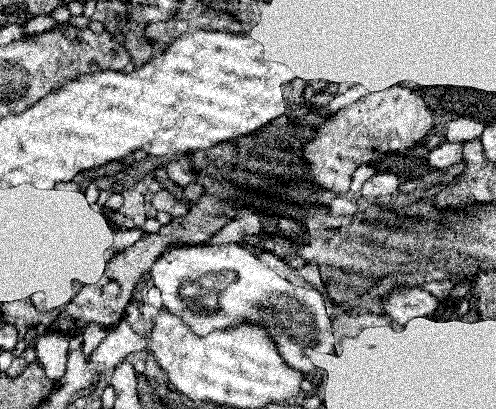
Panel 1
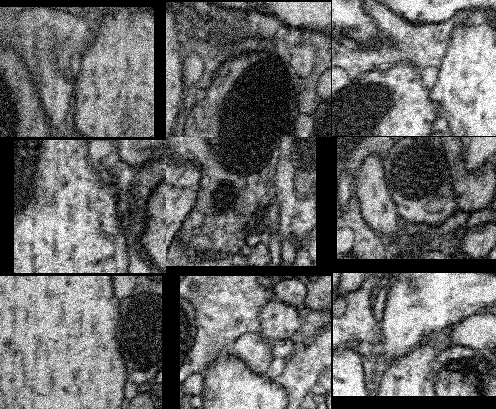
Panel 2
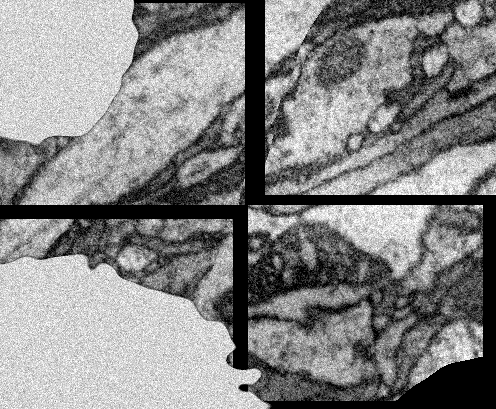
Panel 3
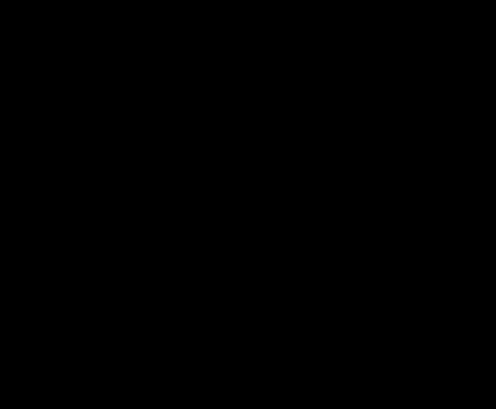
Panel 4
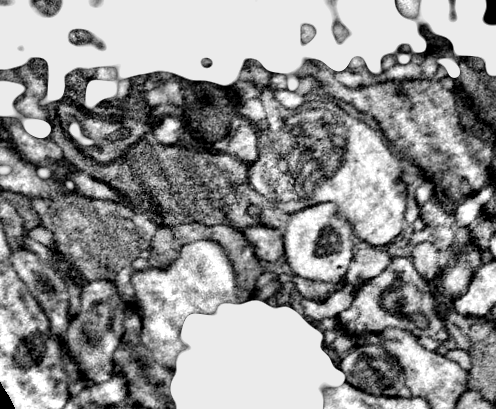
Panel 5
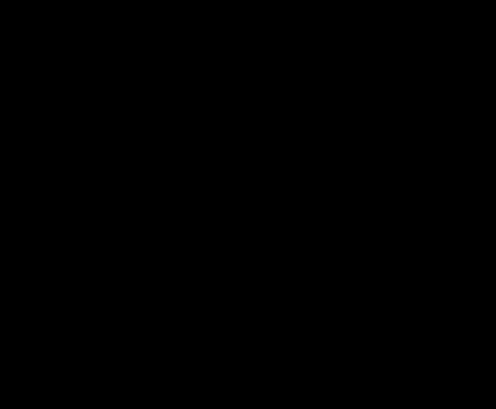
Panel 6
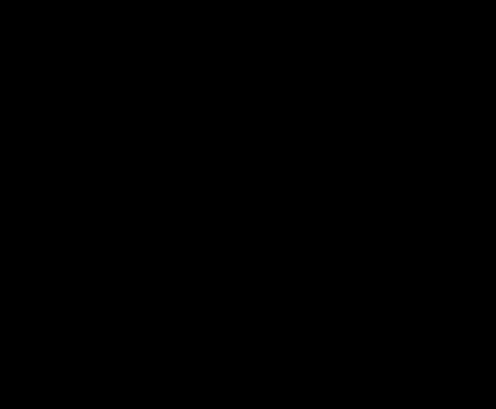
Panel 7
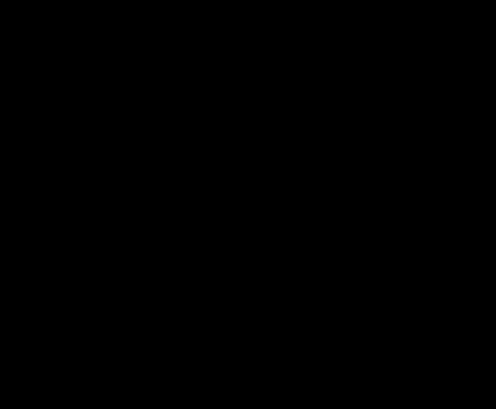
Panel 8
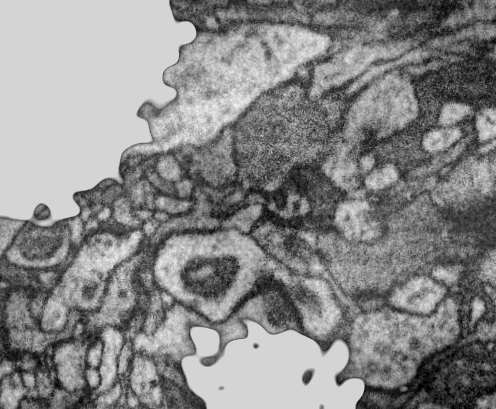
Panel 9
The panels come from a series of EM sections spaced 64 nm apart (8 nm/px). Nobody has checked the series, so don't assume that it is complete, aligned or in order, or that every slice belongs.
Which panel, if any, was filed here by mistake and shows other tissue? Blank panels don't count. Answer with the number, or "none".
2

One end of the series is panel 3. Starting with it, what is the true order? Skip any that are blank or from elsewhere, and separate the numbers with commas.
3, 1, 9, 5

